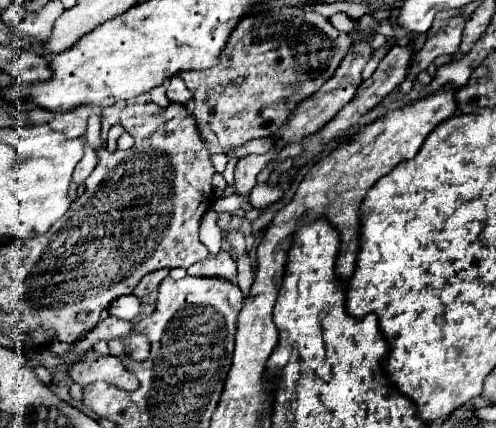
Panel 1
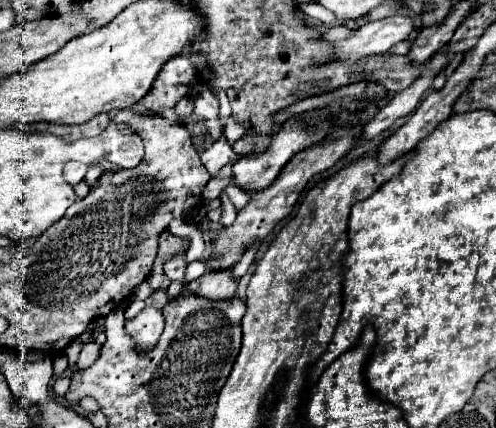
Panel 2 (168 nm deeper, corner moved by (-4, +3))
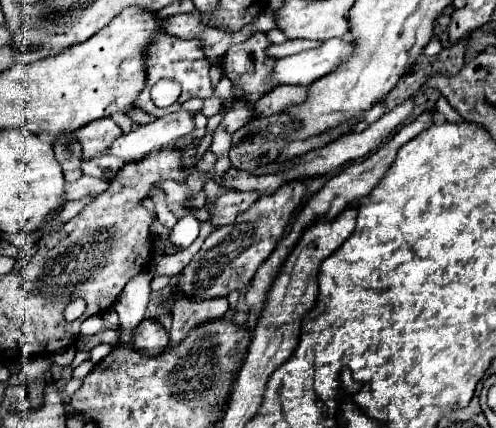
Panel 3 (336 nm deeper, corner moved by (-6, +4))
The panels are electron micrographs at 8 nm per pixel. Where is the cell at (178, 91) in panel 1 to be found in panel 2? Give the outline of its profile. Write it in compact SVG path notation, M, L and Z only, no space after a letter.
M203 89L193 95L193 103L195 103L195 113L209 119L209 129L207 129L209 135L217 139L221 135L221 127L217 125L217 111L219 111L217 97L209 89Z

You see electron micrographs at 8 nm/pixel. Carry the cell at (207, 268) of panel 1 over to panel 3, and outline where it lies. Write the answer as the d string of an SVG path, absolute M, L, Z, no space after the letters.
M185 296L177 298L173 306L173 328L169 332L169 346L175 346L175 342L183 342L191 326L199 326L203 322L223 318L227 310L229 310L227 298L213 298L205 302L197 302Z

